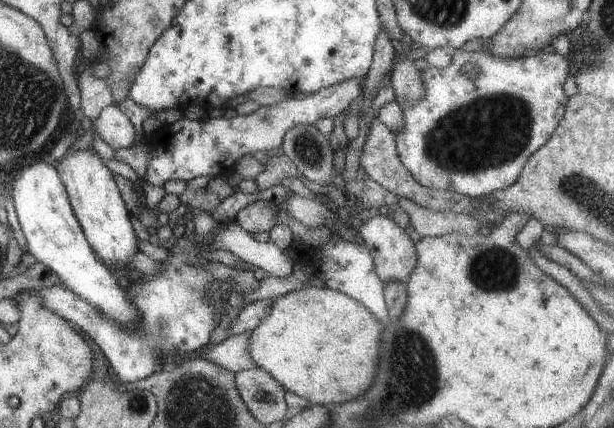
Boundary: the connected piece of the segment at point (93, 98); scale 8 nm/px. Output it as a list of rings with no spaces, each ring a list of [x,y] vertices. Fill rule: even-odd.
[[[85,62],[85,68],[76,74],[76,81],[79,91],[79,115],[93,120],[103,107],[114,103],[107,81],[92,74],[92,63]]]

